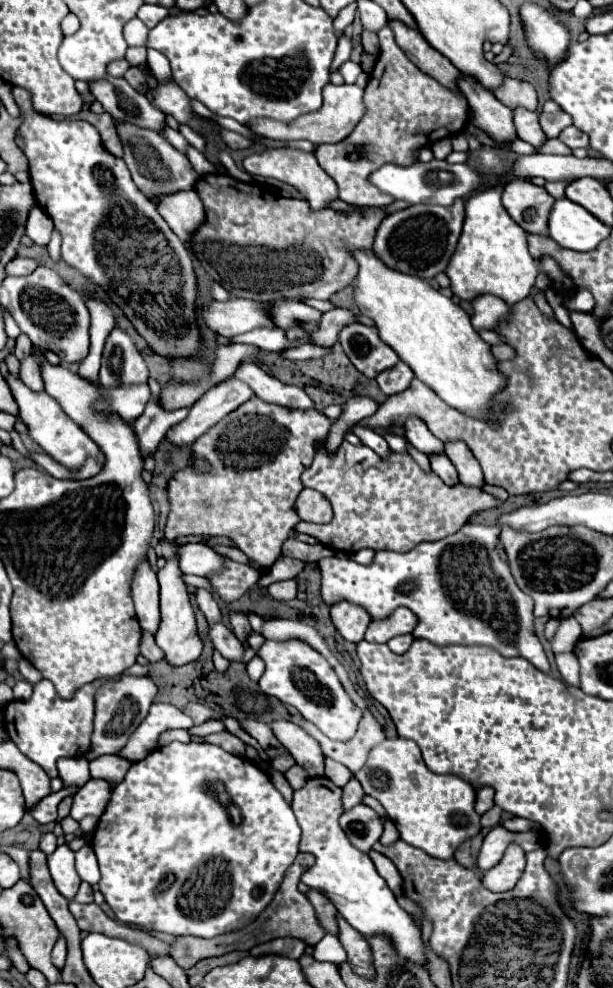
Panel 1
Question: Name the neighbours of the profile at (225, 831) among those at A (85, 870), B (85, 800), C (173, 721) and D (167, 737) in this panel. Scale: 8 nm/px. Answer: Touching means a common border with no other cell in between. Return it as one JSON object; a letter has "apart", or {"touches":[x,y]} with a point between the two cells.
{"A":{"touches":[97,862]},"B":{"touches":[107,802]},"C":{"touches":[145,755]},"D":{"touches":[173,741]}}

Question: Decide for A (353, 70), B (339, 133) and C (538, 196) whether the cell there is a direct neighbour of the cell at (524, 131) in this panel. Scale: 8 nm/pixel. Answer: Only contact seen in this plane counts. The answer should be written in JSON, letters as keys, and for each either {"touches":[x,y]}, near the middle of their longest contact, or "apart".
{"A":"apart","B":"apart","C":"apart"}

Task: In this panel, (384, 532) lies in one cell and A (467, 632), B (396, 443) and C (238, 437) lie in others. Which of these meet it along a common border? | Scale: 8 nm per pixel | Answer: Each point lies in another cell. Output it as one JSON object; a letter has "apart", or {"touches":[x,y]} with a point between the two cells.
{"A":{"touches":[422,542]},"B":{"touches":[400,454]},"C":{"touches":[309,466]}}

